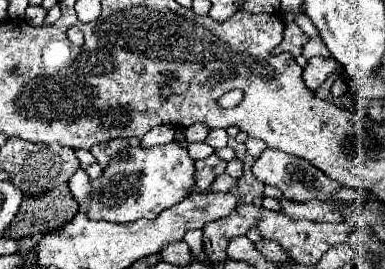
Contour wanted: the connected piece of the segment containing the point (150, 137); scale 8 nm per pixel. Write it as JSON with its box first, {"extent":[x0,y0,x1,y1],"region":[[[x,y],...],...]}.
{"extent":[142,125,176,147],"region":[[[158,125],[158,127],[150,129],[142,137],[142,145],[148,145],[148,147],[152,147],[152,145],[166,145],[166,143],[170,143],[174,139],[174,133],[176,133],[176,129],[172,125]]]}

